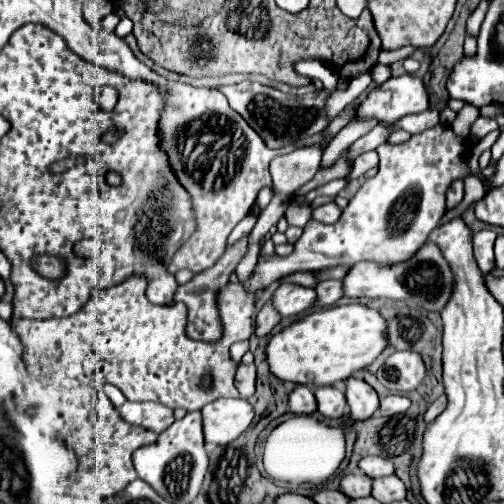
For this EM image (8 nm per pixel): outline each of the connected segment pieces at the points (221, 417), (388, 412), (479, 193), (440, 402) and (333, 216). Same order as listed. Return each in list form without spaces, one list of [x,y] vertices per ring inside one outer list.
[[[218,398],[202,408],[204,440],[208,444],[230,444],[254,418],[252,406],[238,406],[238,398]]]
[[[390,394],[386,398],[380,400],[380,414],[382,416],[394,416],[394,414],[402,414],[406,412],[410,406],[410,400],[406,396],[400,394]]]
[[[464,176],[464,186],[466,186],[466,196],[464,196],[462,206],[458,206],[456,210],[448,212],[448,214],[444,216],[444,220],[442,220],[442,222],[452,220],[454,216],[462,216],[462,212],[464,212],[464,210],[474,202],[474,200],[480,200],[480,198],[486,194],[486,190],[484,190],[482,182],[480,182],[476,176]]]
[[[440,396],[438,400],[434,400],[434,402],[428,406],[428,410],[426,410],[426,414],[424,414],[424,420],[426,420],[426,422],[432,422],[432,420],[446,408],[446,404],[448,404],[446,396]]]
[[[328,202],[328,204],[318,206],[318,208],[312,212],[312,220],[322,222],[322,224],[334,224],[334,222],[338,222],[340,214],[342,214],[342,208],[340,208],[336,202]]]

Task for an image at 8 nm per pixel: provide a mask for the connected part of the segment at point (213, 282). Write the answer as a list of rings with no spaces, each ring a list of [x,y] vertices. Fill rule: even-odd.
[[[250,234],[242,236],[238,242],[234,242],[226,250],[226,254],[216,262],[216,266],[200,272],[200,274],[196,274],[188,284],[184,284],[184,286],[178,288],[176,300],[184,302],[188,306],[188,312],[190,312],[190,328],[188,328],[190,330],[190,338],[202,340],[202,342],[216,342],[216,340],[222,338],[224,330],[222,330],[222,320],[220,320],[220,312],[218,312],[218,294],[228,284],[228,278],[234,272],[236,264],[246,256],[248,244],[250,244],[248,240],[250,240]]]

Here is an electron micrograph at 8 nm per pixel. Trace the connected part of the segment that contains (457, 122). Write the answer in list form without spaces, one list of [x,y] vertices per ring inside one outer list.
[[[468,105],[462,108],[452,123],[454,133],[462,139],[468,137],[470,134],[470,126],[479,116],[479,109],[475,106]]]

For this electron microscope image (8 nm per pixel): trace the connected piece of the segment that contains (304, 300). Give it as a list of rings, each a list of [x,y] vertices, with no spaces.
[[[282,284],[272,294],[272,306],[282,318],[300,314],[308,310],[314,302],[314,288],[304,288],[298,284]]]

